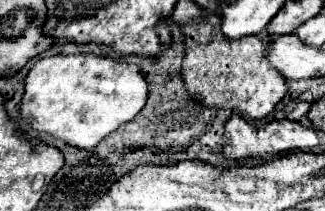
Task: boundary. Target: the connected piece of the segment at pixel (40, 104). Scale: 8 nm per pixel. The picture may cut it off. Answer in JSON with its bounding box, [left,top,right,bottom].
[22,53,148,149]

